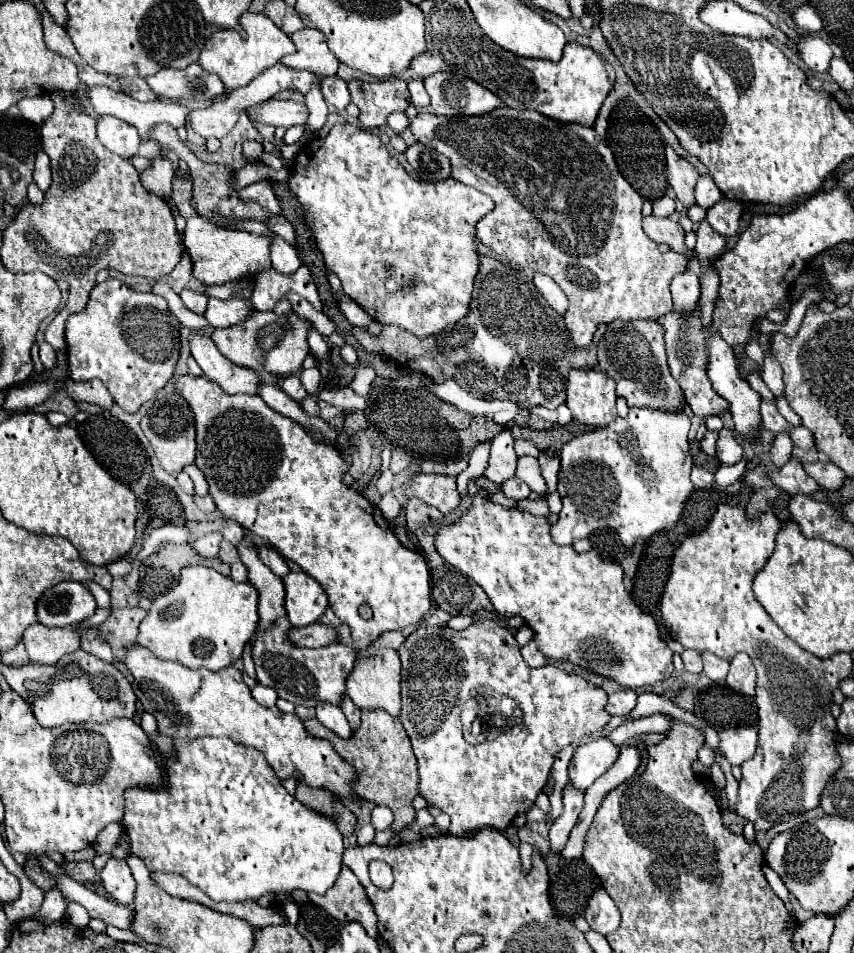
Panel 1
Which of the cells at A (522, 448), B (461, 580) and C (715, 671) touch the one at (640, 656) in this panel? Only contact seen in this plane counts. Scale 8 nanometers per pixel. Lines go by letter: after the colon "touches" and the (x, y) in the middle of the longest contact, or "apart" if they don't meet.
A: apart
B: touches (473, 581)
C: apart

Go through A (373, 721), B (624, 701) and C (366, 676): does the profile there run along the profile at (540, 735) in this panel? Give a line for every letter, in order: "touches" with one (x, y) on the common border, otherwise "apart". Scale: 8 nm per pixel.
A: touches (413, 753)
B: touches (605, 706)
C: touches (400, 682)

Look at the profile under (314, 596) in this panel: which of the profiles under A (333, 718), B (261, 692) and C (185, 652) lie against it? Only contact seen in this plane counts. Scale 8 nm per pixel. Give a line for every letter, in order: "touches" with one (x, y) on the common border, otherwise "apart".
A: apart
B: apart
C: apart

